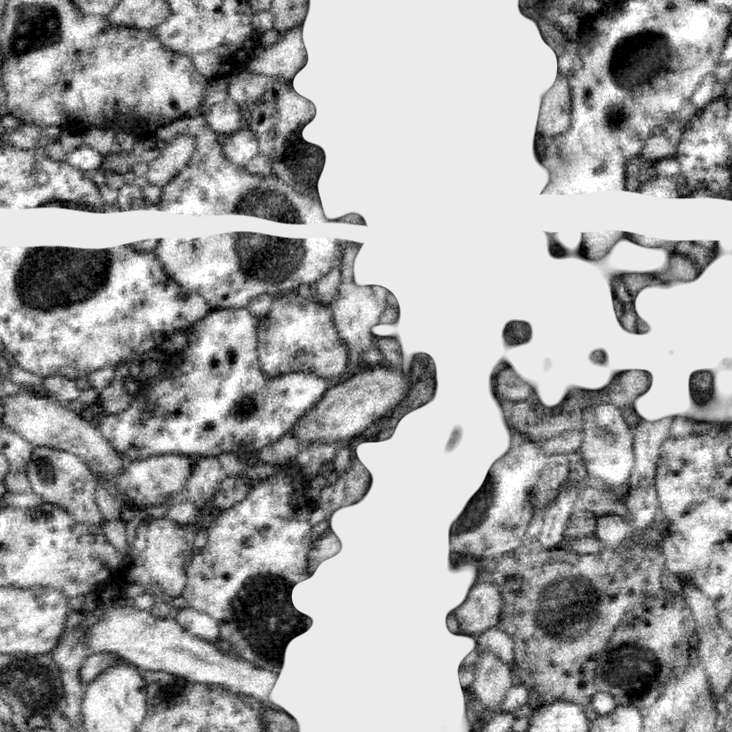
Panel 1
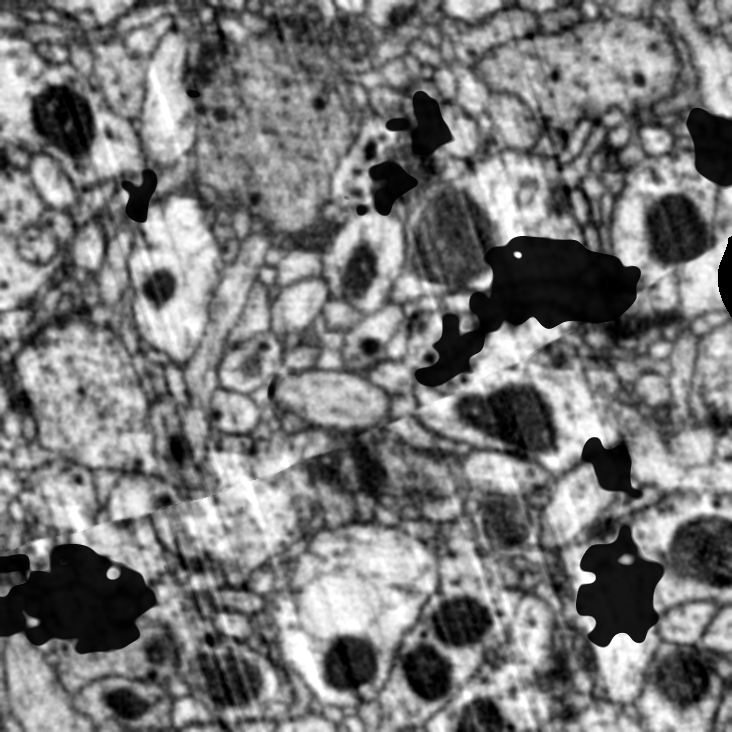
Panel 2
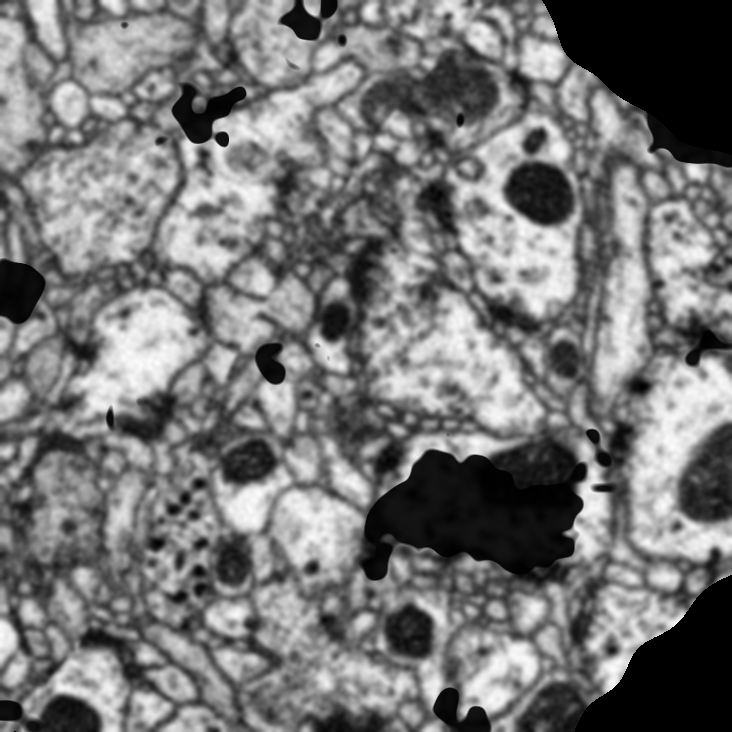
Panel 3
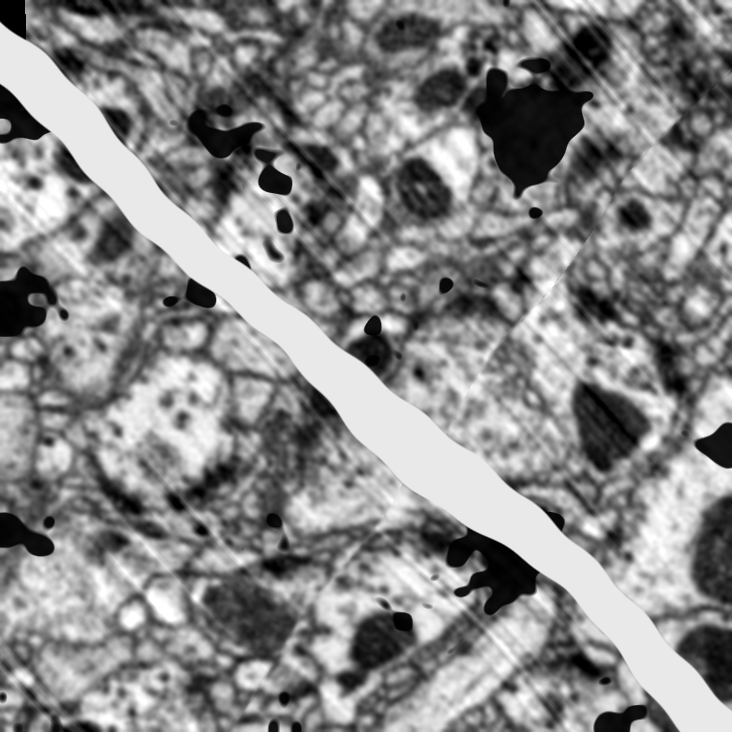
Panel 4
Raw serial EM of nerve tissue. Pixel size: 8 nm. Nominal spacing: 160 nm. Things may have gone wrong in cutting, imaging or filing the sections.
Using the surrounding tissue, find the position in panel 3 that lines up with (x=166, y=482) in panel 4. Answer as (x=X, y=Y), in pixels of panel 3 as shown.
(x=261, y=150)

